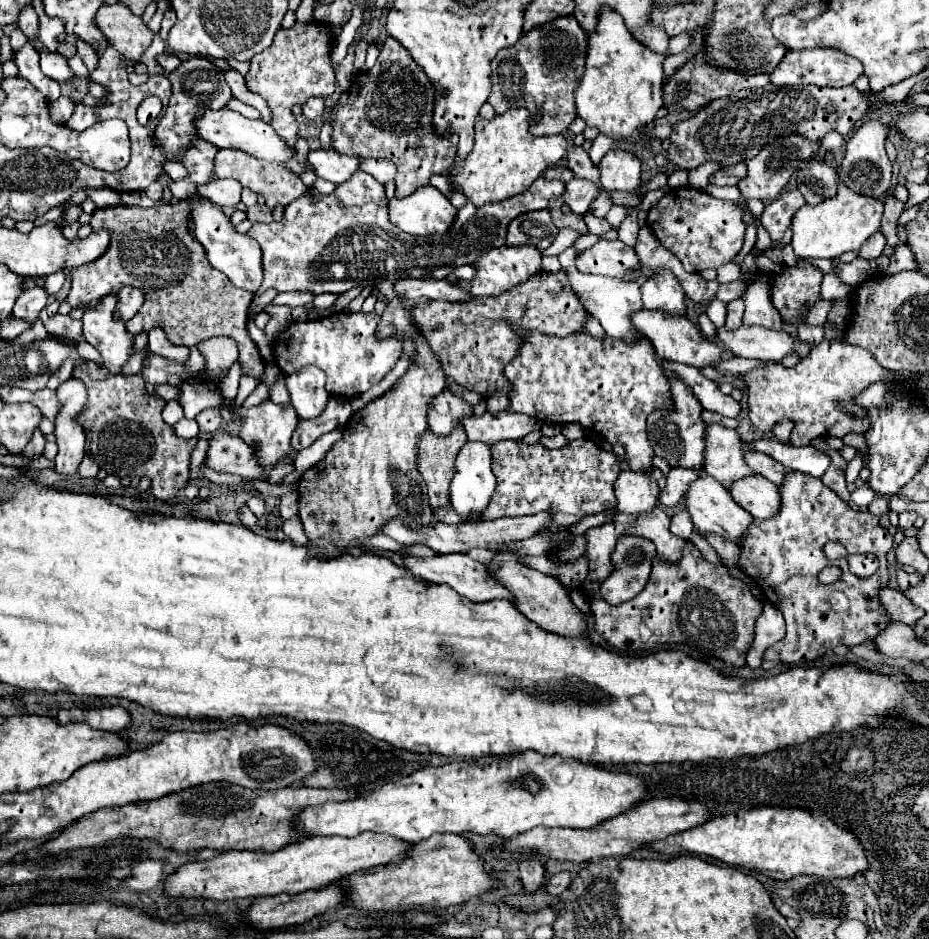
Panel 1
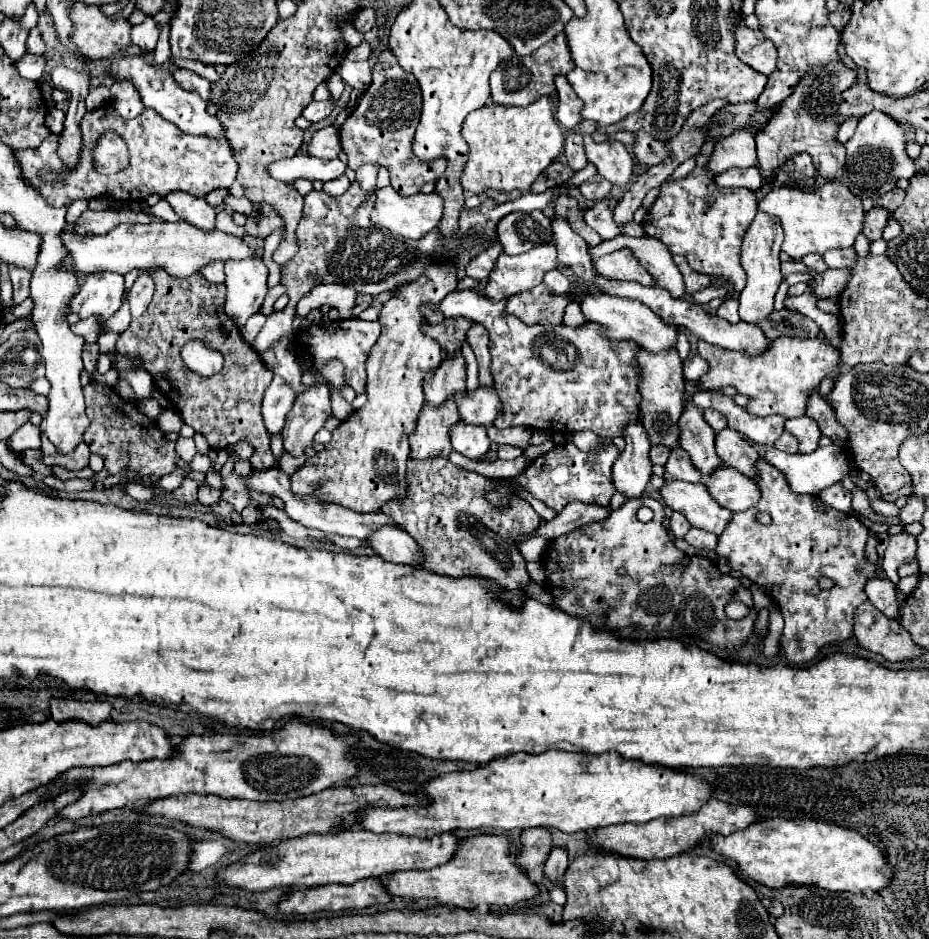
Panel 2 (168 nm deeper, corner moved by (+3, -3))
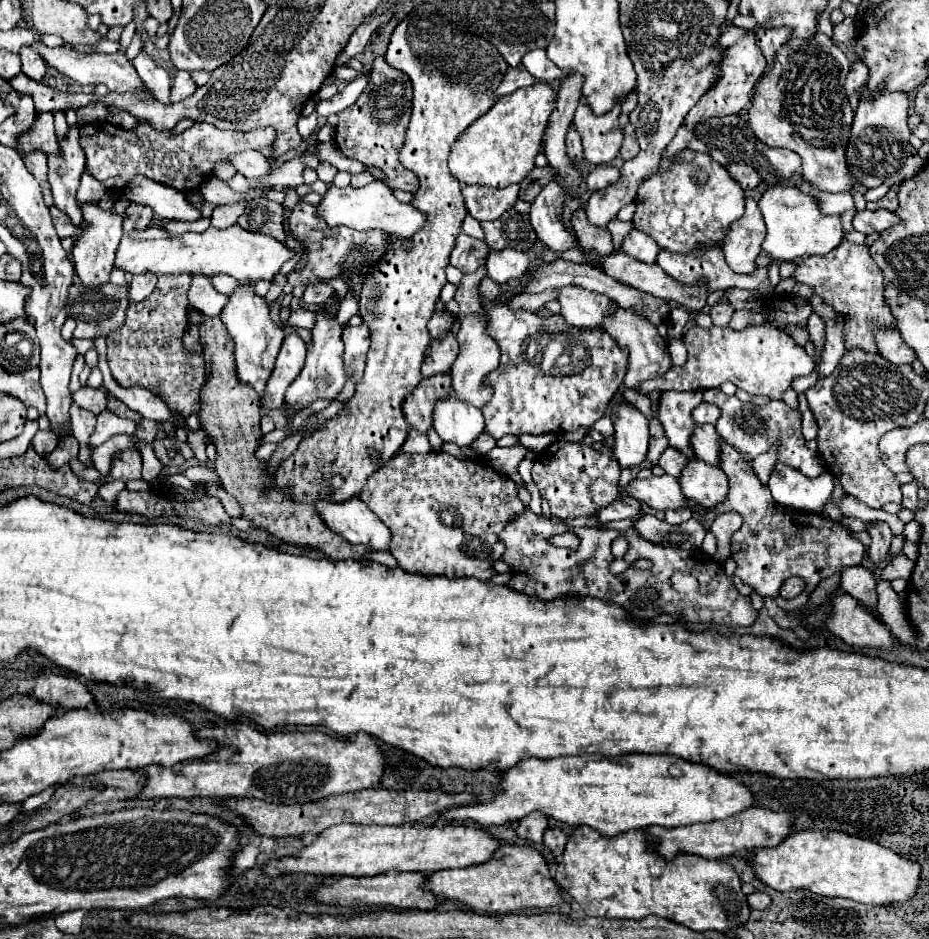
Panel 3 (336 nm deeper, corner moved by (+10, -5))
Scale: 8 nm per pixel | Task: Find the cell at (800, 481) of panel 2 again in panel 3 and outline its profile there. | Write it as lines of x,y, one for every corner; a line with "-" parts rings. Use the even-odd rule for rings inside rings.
775,465
769,491
777,503
793,511
821,513
833,493
833,475
825,469
821,477
809,479
791,467

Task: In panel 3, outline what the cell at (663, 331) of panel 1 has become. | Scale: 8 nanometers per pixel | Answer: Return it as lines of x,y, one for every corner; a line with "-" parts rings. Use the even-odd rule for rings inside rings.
581,287
559,289
557,301
563,307
563,317
569,327
601,327
607,311
615,307
609,297

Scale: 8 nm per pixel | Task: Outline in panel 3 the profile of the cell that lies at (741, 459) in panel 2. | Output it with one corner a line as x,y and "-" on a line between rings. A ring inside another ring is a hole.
705,423
705,425
695,425
689,445
695,453
697,459
709,463
709,465
719,465
719,445
721,437
715,431
715,425

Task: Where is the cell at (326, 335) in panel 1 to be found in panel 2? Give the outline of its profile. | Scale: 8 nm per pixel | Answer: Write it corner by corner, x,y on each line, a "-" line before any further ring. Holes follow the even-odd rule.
342,319
332,321
332,325
312,325
310,329
300,331
300,337
296,337
296,347
304,355
308,353
310,361
316,363
316,371
324,371
324,367
330,361
340,361
344,365
344,381
350,385
356,393
366,391
366,357
372,345
376,343
380,335
380,323
378,321
364,321
364,319

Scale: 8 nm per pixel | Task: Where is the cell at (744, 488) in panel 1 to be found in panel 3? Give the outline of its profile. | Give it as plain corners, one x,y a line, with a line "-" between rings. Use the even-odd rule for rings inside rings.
689,459
685,463
685,471
681,471
681,479
677,481
685,499
695,501
703,507
719,505
729,491
725,473
719,467
701,463
699,459

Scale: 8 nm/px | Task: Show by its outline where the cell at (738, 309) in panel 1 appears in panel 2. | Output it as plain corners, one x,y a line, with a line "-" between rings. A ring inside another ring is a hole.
726,299
726,301
718,307
716,315
718,315
720,319
728,321
728,323
738,323
738,321
740,321
740,317
738,317
738,299

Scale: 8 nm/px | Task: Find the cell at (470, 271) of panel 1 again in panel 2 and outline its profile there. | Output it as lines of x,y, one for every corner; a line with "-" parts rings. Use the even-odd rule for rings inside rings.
494,245
490,249
486,249
484,253
480,253
478,257
474,257
468,267
466,267
466,275
476,279
476,281
484,281
488,277
488,273
492,271
494,263
496,263
496,257
500,255
502,247
500,245

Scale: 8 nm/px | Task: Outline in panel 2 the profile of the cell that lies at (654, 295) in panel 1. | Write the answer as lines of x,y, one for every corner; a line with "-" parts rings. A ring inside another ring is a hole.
614,237
612,241
602,241
602,245
598,247
590,247
588,245
588,253
592,257
600,257
606,253
612,253
616,249
622,247
630,247
634,251
634,255
638,257
638,261
646,267
646,271
652,275
654,279
654,287
662,287
668,289
668,293
672,293
672,297
682,297
684,295
684,281
682,275
678,271
678,267
672,261
672,255
668,253
668,249
652,237

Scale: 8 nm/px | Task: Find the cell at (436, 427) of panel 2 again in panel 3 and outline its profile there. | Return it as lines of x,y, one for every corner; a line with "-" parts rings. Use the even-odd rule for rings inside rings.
449,373
433,375
429,379
421,379
421,383
409,393
409,399
401,405
405,419
419,431
427,433
433,425
433,405
435,399
451,393

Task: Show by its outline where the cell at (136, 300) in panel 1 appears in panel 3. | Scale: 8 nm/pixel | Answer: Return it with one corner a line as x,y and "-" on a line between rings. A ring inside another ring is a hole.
133,275
133,281
129,283
129,301
137,303
147,299
155,289
157,277
155,275

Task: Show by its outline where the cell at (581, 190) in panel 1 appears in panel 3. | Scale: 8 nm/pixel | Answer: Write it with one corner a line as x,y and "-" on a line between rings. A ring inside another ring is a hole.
605,165
605,167
595,167
589,175
587,175
587,187
591,191
599,191
599,189
605,189
613,183
617,183
621,171
619,167
613,167
613,165

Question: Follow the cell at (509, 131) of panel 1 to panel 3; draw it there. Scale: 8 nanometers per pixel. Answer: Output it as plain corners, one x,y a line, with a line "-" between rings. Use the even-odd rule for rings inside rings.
533,83
501,97
481,119
477,119
453,143
449,155
449,169
461,183
507,187
521,183
535,167
535,157
543,149
543,131
547,119
555,109
555,89
549,83

